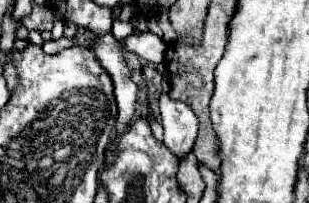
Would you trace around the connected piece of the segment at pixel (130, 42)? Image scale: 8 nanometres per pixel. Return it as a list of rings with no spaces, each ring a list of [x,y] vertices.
[[[135,31],[125,39],[123,49],[127,53],[135,53],[137,57],[147,59],[151,63],[161,63],[163,61],[165,43],[157,35],[149,33],[149,31]]]

